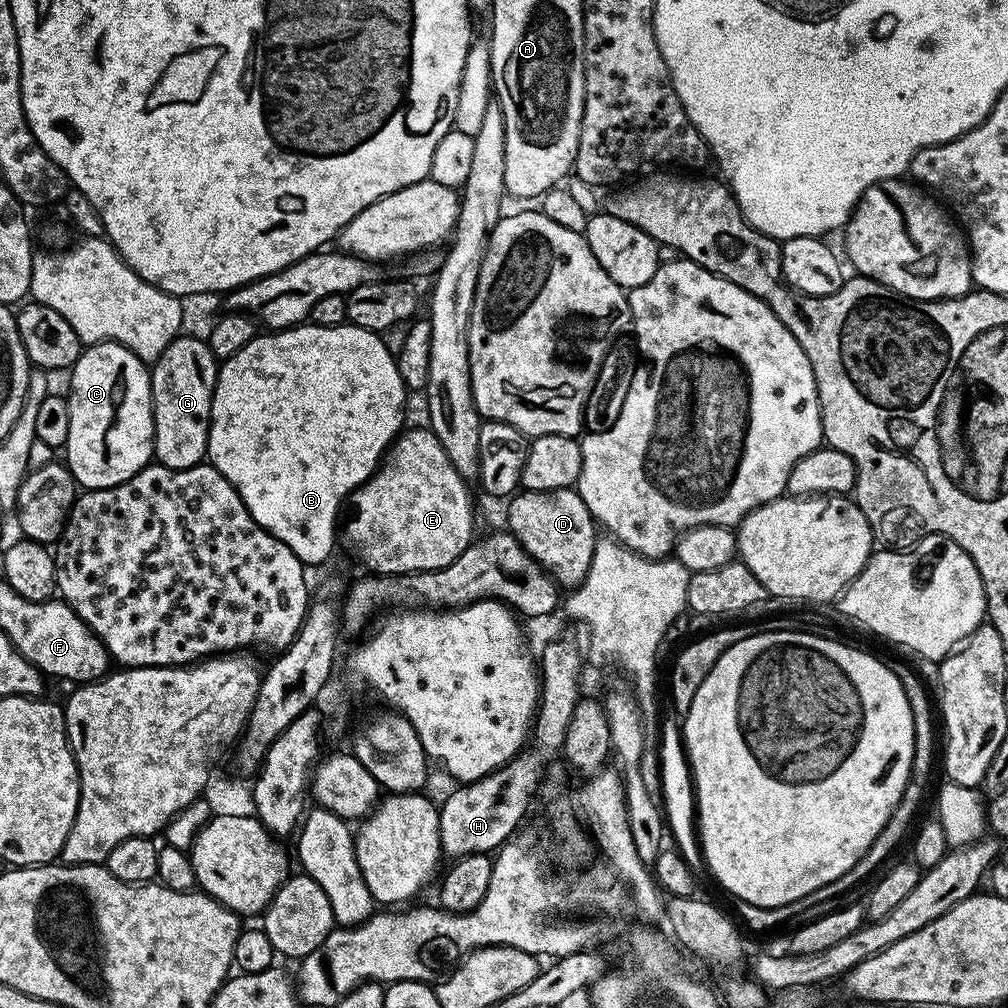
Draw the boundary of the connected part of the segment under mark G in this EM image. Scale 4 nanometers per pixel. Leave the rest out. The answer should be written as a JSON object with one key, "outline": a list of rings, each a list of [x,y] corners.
{"outline":[[[180,334],[151,365],[152,451],[157,464],[182,470],[193,468],[208,454],[208,427],[212,421],[212,395],[216,389],[218,361],[207,339]]]}

